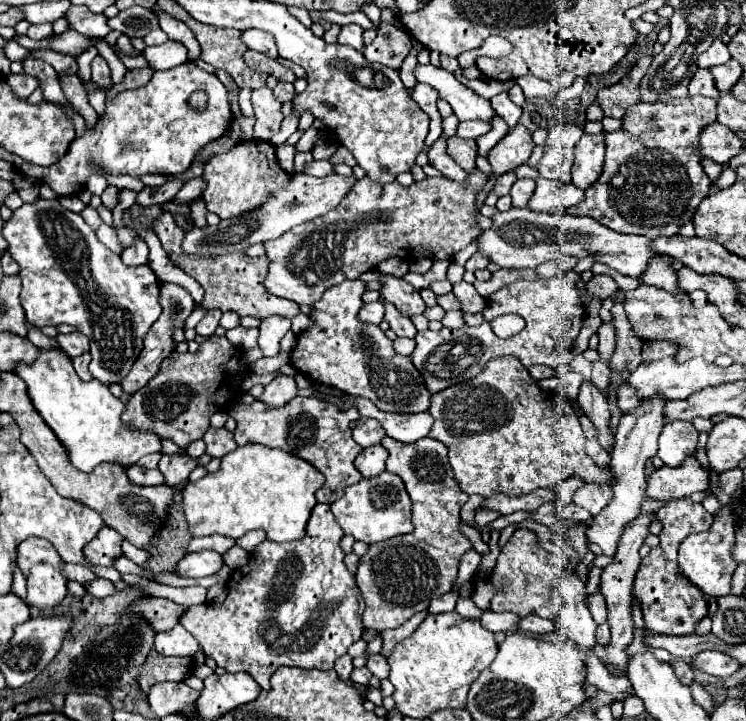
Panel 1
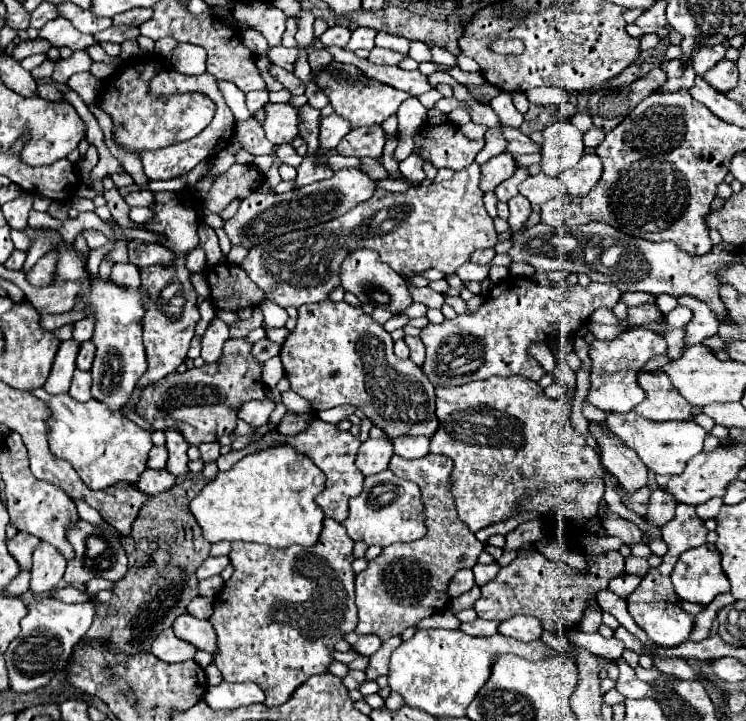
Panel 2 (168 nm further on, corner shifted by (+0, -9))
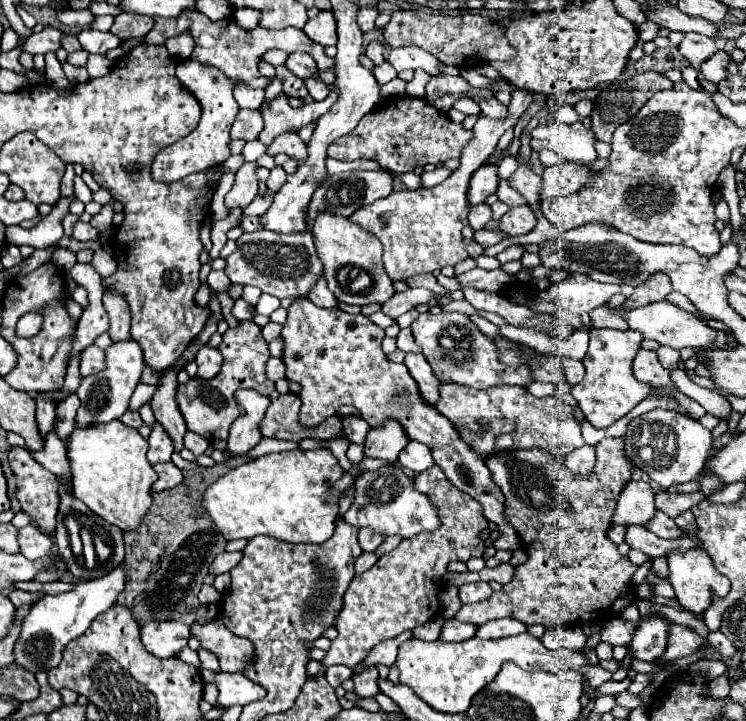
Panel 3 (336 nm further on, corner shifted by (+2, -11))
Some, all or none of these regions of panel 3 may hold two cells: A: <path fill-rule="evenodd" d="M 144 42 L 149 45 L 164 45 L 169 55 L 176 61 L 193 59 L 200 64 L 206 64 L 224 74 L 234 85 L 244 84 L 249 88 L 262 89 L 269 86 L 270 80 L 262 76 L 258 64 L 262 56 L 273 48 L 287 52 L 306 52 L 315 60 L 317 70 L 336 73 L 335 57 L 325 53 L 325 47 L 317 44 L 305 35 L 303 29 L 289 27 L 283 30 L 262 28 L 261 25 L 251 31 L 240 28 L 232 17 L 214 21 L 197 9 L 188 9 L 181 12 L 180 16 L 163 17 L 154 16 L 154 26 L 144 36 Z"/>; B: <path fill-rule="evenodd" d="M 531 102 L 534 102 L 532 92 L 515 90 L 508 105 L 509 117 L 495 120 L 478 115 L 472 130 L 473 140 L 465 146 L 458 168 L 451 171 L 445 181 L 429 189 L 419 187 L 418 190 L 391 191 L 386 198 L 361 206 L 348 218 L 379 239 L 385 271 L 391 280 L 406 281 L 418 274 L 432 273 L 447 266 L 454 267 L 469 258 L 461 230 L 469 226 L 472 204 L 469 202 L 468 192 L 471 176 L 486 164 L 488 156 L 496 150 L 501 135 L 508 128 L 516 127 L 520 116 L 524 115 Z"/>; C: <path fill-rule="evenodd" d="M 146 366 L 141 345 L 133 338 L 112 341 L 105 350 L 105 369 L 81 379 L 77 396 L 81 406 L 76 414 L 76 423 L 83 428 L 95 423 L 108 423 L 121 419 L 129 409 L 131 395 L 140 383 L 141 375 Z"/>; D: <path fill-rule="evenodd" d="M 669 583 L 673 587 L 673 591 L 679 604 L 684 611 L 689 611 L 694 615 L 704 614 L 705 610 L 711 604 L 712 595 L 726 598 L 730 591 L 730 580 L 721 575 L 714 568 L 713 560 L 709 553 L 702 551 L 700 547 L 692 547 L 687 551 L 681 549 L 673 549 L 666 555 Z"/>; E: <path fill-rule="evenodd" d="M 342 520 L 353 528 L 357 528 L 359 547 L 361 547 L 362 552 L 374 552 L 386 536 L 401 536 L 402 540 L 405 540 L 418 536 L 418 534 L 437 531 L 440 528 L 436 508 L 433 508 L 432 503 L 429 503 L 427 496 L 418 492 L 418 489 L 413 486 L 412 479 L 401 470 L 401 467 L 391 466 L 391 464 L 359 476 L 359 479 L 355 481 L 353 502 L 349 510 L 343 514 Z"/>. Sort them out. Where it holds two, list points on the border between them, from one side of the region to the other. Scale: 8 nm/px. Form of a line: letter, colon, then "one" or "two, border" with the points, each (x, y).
A: two, border (164, 44), (169, 37), (186, 31), (191, 36), (194, 44), (190, 58)
B: one
C: one
D: one
E: two, border (358, 531), (363, 527), (367, 527), (384, 536)

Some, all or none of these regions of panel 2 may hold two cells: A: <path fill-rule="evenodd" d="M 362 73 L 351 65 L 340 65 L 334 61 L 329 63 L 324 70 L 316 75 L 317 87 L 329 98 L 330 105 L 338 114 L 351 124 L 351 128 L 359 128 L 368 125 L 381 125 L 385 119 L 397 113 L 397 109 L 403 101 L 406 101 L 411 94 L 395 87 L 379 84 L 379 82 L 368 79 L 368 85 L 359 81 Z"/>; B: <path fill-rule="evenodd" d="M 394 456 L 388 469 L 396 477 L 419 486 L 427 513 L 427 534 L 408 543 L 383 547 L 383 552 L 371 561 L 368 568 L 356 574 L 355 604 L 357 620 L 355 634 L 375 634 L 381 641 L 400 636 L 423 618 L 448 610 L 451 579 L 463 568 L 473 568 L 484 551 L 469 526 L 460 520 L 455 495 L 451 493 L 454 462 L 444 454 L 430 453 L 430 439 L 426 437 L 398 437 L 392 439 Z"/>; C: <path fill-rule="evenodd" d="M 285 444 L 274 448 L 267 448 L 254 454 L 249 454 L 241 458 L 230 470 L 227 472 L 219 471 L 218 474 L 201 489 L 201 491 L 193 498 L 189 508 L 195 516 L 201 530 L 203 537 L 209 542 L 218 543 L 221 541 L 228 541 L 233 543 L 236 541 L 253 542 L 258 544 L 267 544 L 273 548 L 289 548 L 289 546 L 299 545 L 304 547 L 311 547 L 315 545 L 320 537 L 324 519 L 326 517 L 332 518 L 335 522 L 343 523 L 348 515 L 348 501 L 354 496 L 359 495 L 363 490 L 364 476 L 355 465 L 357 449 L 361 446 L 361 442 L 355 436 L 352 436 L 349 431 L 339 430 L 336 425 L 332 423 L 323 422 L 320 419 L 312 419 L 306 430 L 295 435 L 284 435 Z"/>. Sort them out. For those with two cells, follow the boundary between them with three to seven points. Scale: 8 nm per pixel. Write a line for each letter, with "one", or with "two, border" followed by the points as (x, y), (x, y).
A: one
B: two, border (430, 453), (415, 459), (406, 459), (394, 455)
C: two, border (285, 444), (291, 445), (304, 453), (324, 475), (325, 488), (314, 500), (326, 516)

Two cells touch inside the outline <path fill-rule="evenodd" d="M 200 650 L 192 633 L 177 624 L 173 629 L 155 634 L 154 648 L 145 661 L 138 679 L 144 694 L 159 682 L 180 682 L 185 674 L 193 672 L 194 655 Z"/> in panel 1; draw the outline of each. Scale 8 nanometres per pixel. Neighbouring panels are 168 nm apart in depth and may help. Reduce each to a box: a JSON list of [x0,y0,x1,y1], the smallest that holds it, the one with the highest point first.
[[154,624,200,658],[138,648,194,694]]

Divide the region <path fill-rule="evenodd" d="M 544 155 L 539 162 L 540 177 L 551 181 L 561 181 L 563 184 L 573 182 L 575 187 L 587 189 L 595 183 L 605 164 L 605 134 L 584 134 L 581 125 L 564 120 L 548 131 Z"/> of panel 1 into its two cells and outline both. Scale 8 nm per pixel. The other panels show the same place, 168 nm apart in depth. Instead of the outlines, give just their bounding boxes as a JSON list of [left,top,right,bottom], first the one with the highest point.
[[539,120,584,184],[572,134,605,189]]

